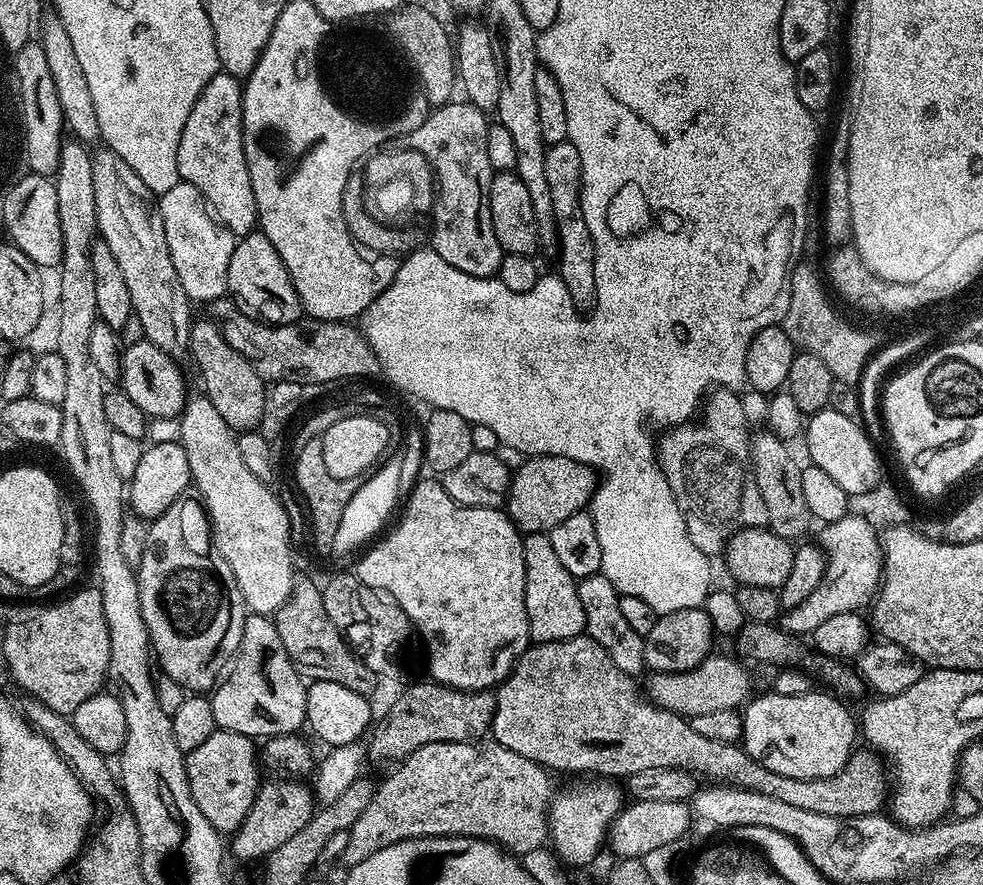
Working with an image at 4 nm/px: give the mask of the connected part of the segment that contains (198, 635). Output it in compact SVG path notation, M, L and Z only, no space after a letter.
M195 495L179 496L162 515L155 517L148 524L145 553L142 554L136 581L138 598L142 602L142 618L146 618L159 671L161 668L164 671L161 673L167 679L178 682L178 686L182 686L189 693L211 693L221 679L230 658L235 657L236 649L240 646L246 605L242 590L238 590L234 570L230 570L228 563L214 551L208 509Z

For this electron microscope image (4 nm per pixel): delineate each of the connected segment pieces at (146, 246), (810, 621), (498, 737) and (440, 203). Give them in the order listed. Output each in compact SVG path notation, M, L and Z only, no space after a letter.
M104 146L101 149L101 152L91 153L99 239L110 246L118 267L122 269L126 290L130 290L134 319L144 331L143 339L149 340L163 352L183 353L188 347L190 301L182 290L182 282L178 282L178 270L174 270L174 262L170 262L166 230L162 230L162 218L157 205L142 178L138 178L138 174L134 174L134 170L130 170L130 166L126 166L126 162L118 158L111 148Z
M849 514L819 529L818 544L826 557L822 582L806 602L787 609L779 617L779 627L793 634L811 634L833 614L860 612L873 603L884 575L884 549L876 528L877 525L866 517Z
M587 634L558 642L533 643L525 648L515 668L508 673L495 693L496 709L490 731L491 739L506 746L506 750L514 750L514 754L522 754L522 758L530 758L545 770L557 768L560 772L597 772L600 778L627 778L638 774L638 770L685 768L697 777L710 776L714 779L711 781L749 788L758 794L770 794L770 798L778 798L790 806L814 810L814 814L827 816L847 818L874 815L885 807L889 799L890 776L884 773L885 761L875 751L853 751L846 766L842 766L838 774L830 774L830 778L786 778L786 774L766 770L766 766L750 758L739 743L727 744L698 734L685 717L659 708L647 699L641 685L639 688L636 683L633 677L618 670L610 654L606 654L606 650L602 650L602 646L598 646L598 642L594 642Z
M449 102L436 107L425 115L418 130L411 134L411 147L424 155L431 170L431 179L436 179L436 202L432 208L432 241L430 247L437 252L450 266L462 270L471 276L495 277L500 270L500 263L505 252L498 246L498 238L494 238L494 226L490 218L490 182L494 169L490 166L490 158L486 158L486 134L490 123L485 109L476 108L470 103Z

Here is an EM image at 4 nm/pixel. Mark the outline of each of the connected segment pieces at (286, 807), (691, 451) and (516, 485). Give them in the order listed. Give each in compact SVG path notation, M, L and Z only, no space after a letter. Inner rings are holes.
M265 779L261 783L259 790L256 791L256 797L250 806L250 810L246 814L246 818L231 837L231 840L233 839L232 848L230 844L231 855L233 852L240 860L263 861L274 850L278 850L278 846L282 846L282 842L294 838L294 834L298 834L298 830L302 830L302 826L306 826L306 822L310 822L313 811L314 792L309 785L307 788L304 784L279 784L276 780Z
M726 390L717 391L715 396L717 400L709 397L705 403L703 424L677 424L669 427L665 431L668 433L658 440L660 469L666 474L666 482L678 502L678 510L682 510L684 515L688 540L709 558L723 553L726 547L724 527L727 524L736 524L732 526L740 528L763 528L768 523L766 502L762 502L762 494L751 471L742 468L734 472L718 470L718 460L722 460L724 468L730 452L730 412L735 408L736 398Z
M533 456L523 461L520 469L510 476L506 511L521 533L552 531L558 522L566 522L570 514L587 509L592 493L598 487L598 476L593 469L565 456Z

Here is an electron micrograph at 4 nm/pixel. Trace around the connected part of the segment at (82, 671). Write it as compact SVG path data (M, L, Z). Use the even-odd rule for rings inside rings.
M95 587L88 588L85 592L73 591L69 600L64 600L61 604L49 603L49 608L41 610L37 616L32 616L29 620L20 620L17 624L12 624L4 632L4 660L8 663L8 668L12 671L12 676L25 688L29 693L27 694L31 699L41 700L50 710L54 710L58 714L71 717L74 710L78 710L78 706L82 706L82 702L86 702L86 698L96 695L105 687L108 680L108 667L110 666L110 630L106 626L106 614L102 610L102 598L99 591Z

